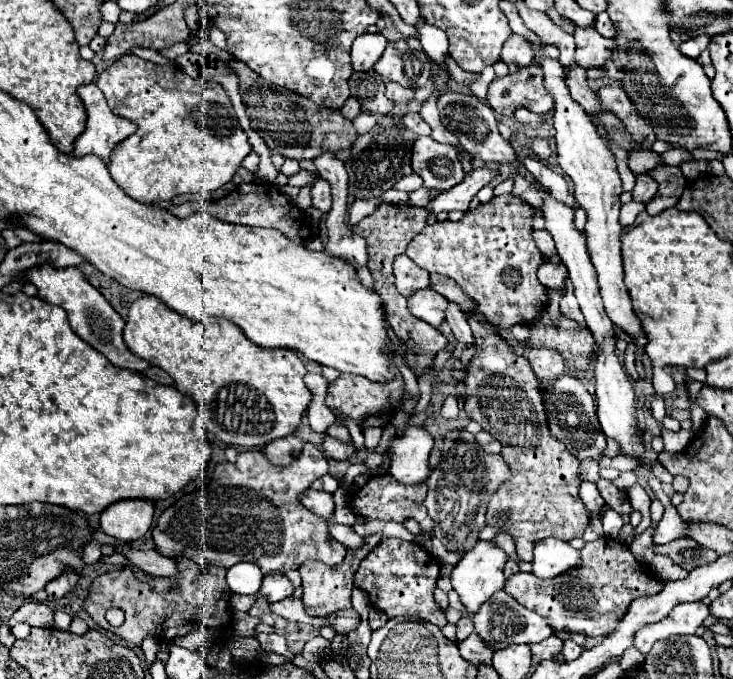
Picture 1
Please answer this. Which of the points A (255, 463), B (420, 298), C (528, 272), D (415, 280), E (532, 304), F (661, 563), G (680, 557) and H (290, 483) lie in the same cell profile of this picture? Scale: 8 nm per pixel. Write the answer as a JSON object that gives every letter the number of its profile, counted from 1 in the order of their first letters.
{"A":1,"B":2,"C":3,"D":4,"E":3,"F":5,"G":6,"H":1}

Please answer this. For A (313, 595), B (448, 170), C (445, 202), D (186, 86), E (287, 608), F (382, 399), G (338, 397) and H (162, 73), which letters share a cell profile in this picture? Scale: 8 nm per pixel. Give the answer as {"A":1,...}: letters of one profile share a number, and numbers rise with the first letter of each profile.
{"A":1,"B":2,"C":3,"D":4,"E":5,"F":6,"G":6,"H":4}

